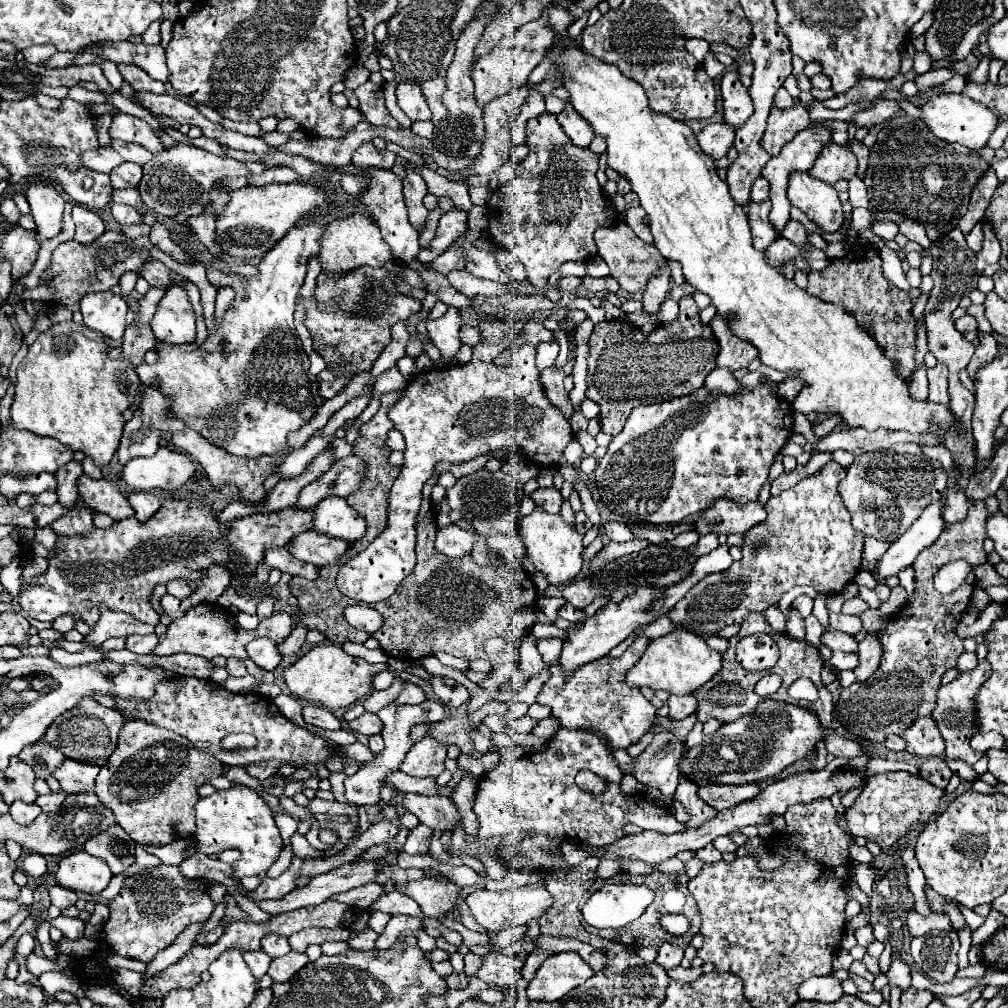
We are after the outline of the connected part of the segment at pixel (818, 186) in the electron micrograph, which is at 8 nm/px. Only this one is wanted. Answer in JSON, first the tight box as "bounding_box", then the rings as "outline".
{"bounding_box":[788,174,844,232],"outline":[[[810,174],[790,176],[788,200],[824,232],[836,232],[844,222],[842,202],[834,186],[814,180]]]}

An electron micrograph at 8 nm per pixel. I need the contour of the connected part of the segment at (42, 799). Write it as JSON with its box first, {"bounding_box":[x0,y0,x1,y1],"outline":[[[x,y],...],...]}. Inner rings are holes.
{"bounding_box":[36,792,66,812],"outline":[[[50,792],[50,794],[44,794],[44,796],[38,796],[36,798],[36,804],[44,810],[44,812],[56,812],[60,808],[60,804],[64,802],[66,798],[66,792]]]}

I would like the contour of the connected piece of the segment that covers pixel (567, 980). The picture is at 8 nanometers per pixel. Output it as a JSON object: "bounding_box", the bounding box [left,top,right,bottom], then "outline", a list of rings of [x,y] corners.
{"bounding_box":[526,952,592,1002],"outline":[[[560,952],[542,962],[526,992],[532,1000],[554,1002],[566,996],[572,988],[582,986],[592,976],[592,968],[576,952]]]}

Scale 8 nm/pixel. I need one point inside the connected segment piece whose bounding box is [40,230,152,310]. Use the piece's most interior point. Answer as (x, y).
(75, 269)

